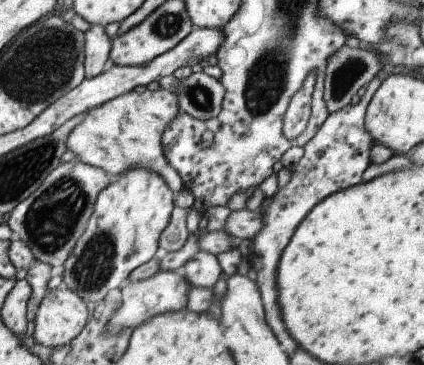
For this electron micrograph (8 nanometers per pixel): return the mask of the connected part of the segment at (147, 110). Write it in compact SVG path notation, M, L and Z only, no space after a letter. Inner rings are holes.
M162 88L156 91L149 91L148 89L143 92L128 91L86 111L82 122L79 122L65 138L65 145L68 150L72 150L76 154L75 158L78 158L79 161L102 169L113 179L128 169L142 167L155 172L164 179L166 186L175 195L180 189L184 188L184 180L165 159L161 147L161 134L178 113L180 113L180 110L174 91Z

